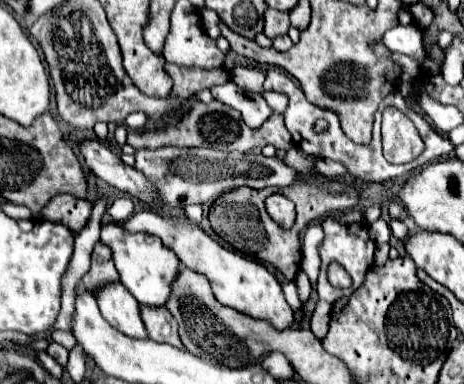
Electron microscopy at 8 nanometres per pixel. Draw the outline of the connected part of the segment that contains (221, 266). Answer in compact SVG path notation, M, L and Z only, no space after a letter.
M142 210L142 212L134 214L130 220L126 220L124 228L128 232L146 232L146 234L154 234L154 236L162 238L162 242L168 248L174 248L174 252L178 254L178 258L184 266L194 268L196 272L202 272L210 280L214 296L222 304L226 304L242 314L248 314L252 318L266 320L276 330L284 330L294 322L294 310L288 306L280 282L276 280L274 274L268 272L268 268L264 264L245 258L238 252L230 252L230 250L222 248L216 240L212 240L206 232L202 232L190 220L178 222L174 218L156 214L152 210Z

